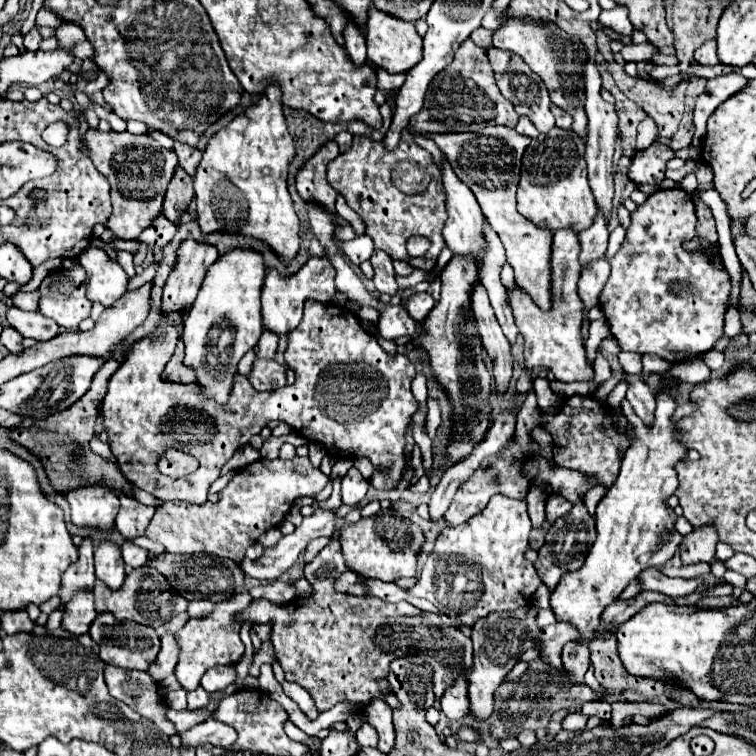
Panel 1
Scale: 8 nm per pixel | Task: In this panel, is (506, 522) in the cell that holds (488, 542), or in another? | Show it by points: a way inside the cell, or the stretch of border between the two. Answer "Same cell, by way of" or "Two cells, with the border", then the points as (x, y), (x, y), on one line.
Same cell, by way of (493, 534)

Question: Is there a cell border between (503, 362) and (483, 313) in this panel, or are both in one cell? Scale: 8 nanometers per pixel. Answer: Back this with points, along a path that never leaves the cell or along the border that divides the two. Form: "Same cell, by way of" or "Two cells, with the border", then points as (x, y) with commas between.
Same cell, by way of (492, 337)

